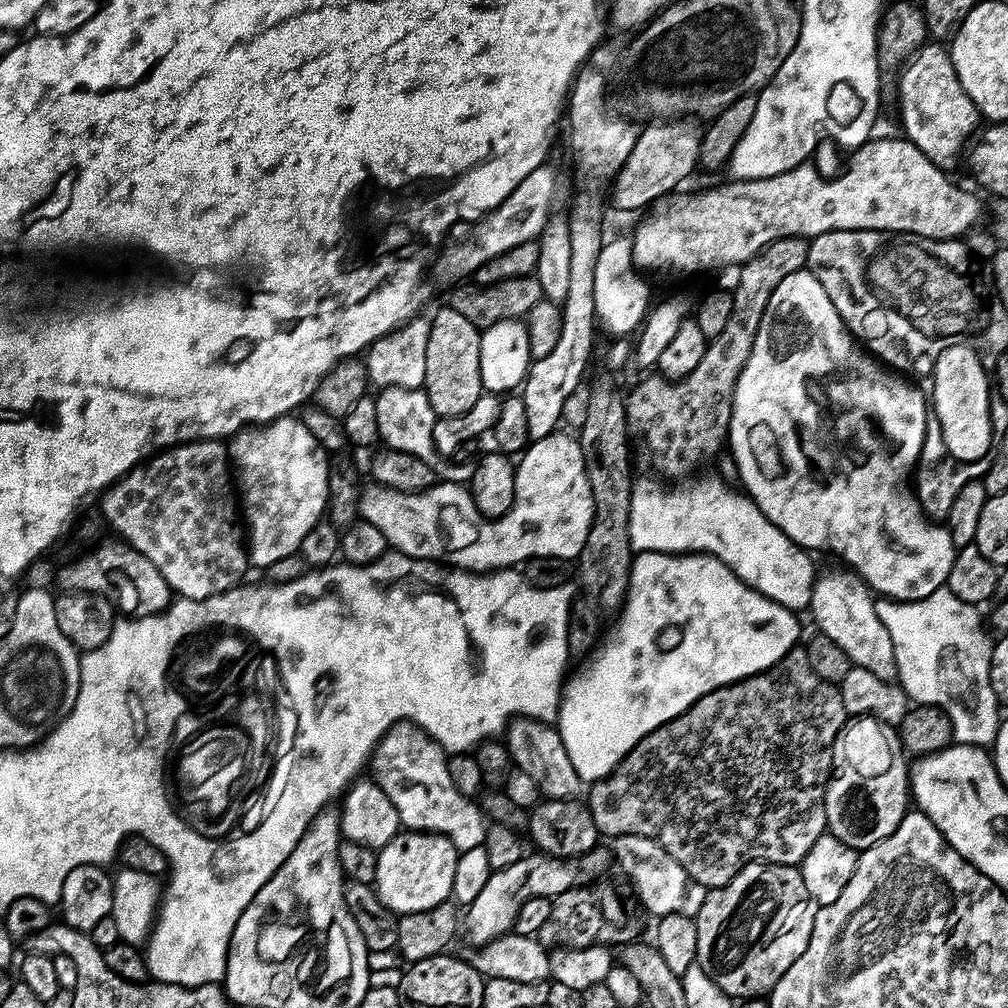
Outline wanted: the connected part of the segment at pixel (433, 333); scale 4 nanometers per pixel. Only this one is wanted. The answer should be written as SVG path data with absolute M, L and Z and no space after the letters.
M450 306L431 313L430 340L426 342L424 393L437 417L466 414L484 392L480 369L481 329Z

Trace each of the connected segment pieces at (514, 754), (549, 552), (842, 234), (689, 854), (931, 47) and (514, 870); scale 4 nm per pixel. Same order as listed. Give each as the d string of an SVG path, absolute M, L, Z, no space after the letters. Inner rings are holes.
M517 717L509 723L504 742L515 767L533 778L545 799L572 800L576 798L580 790L583 791L584 783L578 778L577 771L571 765L569 755L557 729L543 721Z
M557 430L541 440L533 440L524 449L516 464L514 502L505 516L476 520L464 516L463 510L456 508L457 485L447 482L437 482L424 492L398 492L393 488L371 487L364 488L360 493L359 515L366 522L378 526L395 551L404 556L413 556L416 560L439 562L477 574L516 568L539 556L575 561L595 518L594 495L591 494L586 464L583 462L582 446L575 435L567 436L563 430Z
M838 230L811 237L806 268L814 274L814 278L818 278L818 282L822 282L822 290L826 290L830 302L834 302L834 310L838 310L838 314L844 319L853 337L859 338L863 347L873 357L885 361L888 356L888 336L884 336L884 332L888 332L888 328L896 328L896 332L900 332L900 328L904 328L905 324L900 318L894 318L890 312L872 312L870 308L866 308L864 296L852 294L854 292L852 288L858 288L860 282L858 264L862 262L862 258L854 258L854 256L864 256L864 252L858 252L858 248L860 250L864 248L864 230ZM854 310L858 310L856 318L854 318Z
M797 646L789 650L776 665L766 672L759 672L750 678L740 680L737 684L729 684L727 688L719 688L710 694L706 694L690 706L678 718L658 726L604 780L597 780L587 789L588 801L586 807L594 818L594 826L600 831L601 837L615 838L626 834L638 834L642 838L650 838L670 854L686 870L693 885L704 890L721 888L732 881L747 864L763 862L764 864L791 864L799 865L806 858L810 846L818 842L818 838L825 835L828 819L826 818L826 806L824 805L824 790L834 769L832 767L832 747L838 738L838 734L844 729L849 714L844 709L842 694L839 687L827 684L814 670L808 661L808 649Z
M925 42L915 56L905 63L894 85L895 92L900 112L904 115L903 135L918 146L918 150L922 150L932 164L945 170L951 169L964 143L966 148L981 127L982 117L955 74L949 49L940 42Z
M607 847L591 848L586 854L575 858L561 858L543 854L524 854L518 862L506 869L493 871L491 878L482 886L478 898L466 905L467 911L472 912L472 929L468 932L468 940L472 946L489 944L500 936L509 935L516 927L516 919L530 898L547 896L554 898L572 888L582 888L591 885L599 876L604 876L614 864L614 857Z

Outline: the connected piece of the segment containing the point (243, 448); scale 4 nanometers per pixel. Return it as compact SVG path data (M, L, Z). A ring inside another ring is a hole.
M291 415L282 416L278 420L273 420L271 424L262 424L259 426L249 426L243 428L241 432L237 432L235 436L227 441L228 446L228 462L231 471L234 473L234 484L238 489L238 504L242 509L242 520L246 525L246 547L248 549L248 558L253 569L260 568L266 570L274 562L278 562L278 558L286 558L287 556L295 556L299 553L302 538L306 538L306 534L310 534L310 530L316 524L319 524L325 515L328 506L328 467L330 463L329 453L324 451L321 444L314 438L314 434L310 434L310 430L306 430L306 426L298 418Z

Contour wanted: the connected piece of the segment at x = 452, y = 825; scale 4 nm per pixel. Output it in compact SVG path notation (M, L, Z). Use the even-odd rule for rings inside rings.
M398 722L379 740L372 752L370 776L375 780L377 786L387 794L390 802L396 804L400 823L405 829L414 832L436 832L439 836L445 836L459 853L483 845L486 831L484 813L469 797L458 794L458 790L454 790L454 782L450 782L448 756L444 749L429 738L416 724Z

